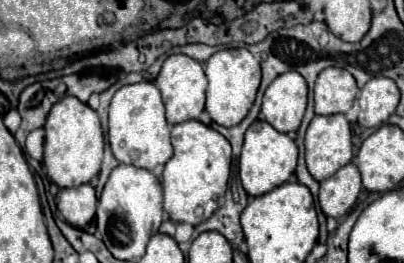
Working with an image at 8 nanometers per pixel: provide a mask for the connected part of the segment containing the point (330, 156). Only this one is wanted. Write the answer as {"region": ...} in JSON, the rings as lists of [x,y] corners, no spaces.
{"region":[[[315,115],[305,133],[305,161],[321,183],[353,157],[351,127],[345,115]]]}

